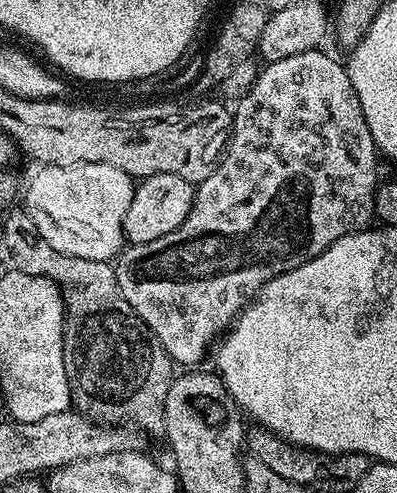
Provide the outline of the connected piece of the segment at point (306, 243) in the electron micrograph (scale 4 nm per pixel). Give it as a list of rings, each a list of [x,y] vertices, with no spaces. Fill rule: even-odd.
[[[316,48],[309,52],[301,52],[297,56],[285,56],[285,60],[266,63],[256,73],[255,82],[248,88],[247,93],[234,103],[227,148],[223,152],[223,157],[213,168],[213,172],[209,172],[209,176],[205,176],[205,180],[196,185],[193,208],[189,208],[189,216],[185,216],[185,224],[181,224],[181,228],[173,228],[173,232],[168,232],[157,240],[149,240],[149,244],[128,245],[118,255],[115,275],[117,284],[121,288],[121,296],[125,296],[133,312],[137,312],[139,319],[153,332],[153,336],[171,357],[172,363],[179,365],[180,362],[183,368],[191,368],[202,363],[199,361],[206,356],[207,349],[209,349],[209,354],[220,335],[257,297],[259,289],[269,284],[269,280],[305,264],[310,258],[316,258],[318,254],[325,252],[325,248],[341,240],[341,236],[368,229],[370,222],[367,221],[372,221],[377,185],[375,169],[378,168],[380,162],[375,141],[369,132],[369,124],[361,108],[361,100],[357,100],[357,92],[353,92],[353,84],[347,75],[346,65],[342,61],[338,62],[337,59],[330,58],[327,54],[322,54],[323,52],[322,49]]]

